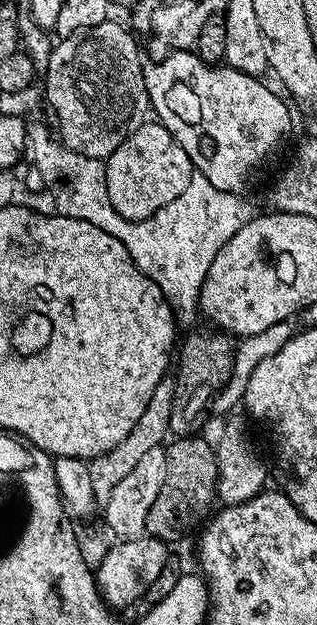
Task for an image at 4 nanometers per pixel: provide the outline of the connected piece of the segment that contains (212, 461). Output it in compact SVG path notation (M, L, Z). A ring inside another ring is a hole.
M199 434L175 438L166 445L165 483L161 486L161 494L157 494L157 502L153 502L153 507L145 517L146 535L164 542L179 540L189 535L195 527L198 529L199 519L212 511L211 503L217 500L219 467L215 448L207 445L202 438Z

